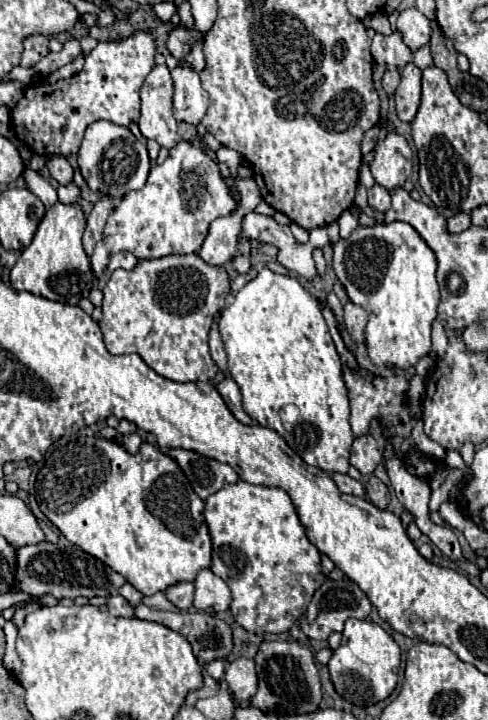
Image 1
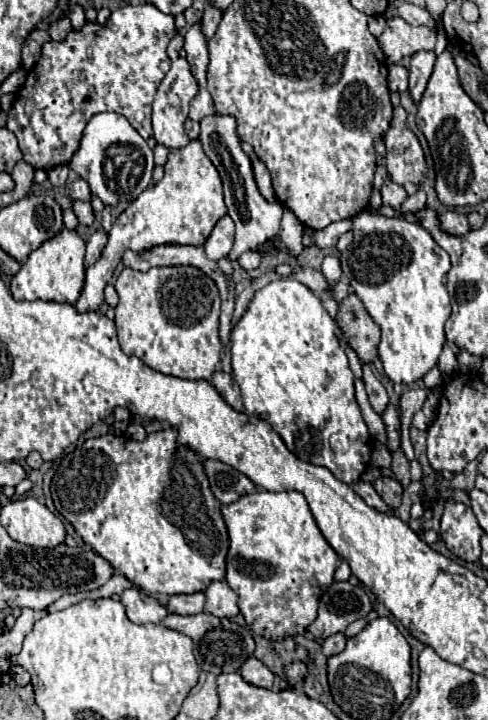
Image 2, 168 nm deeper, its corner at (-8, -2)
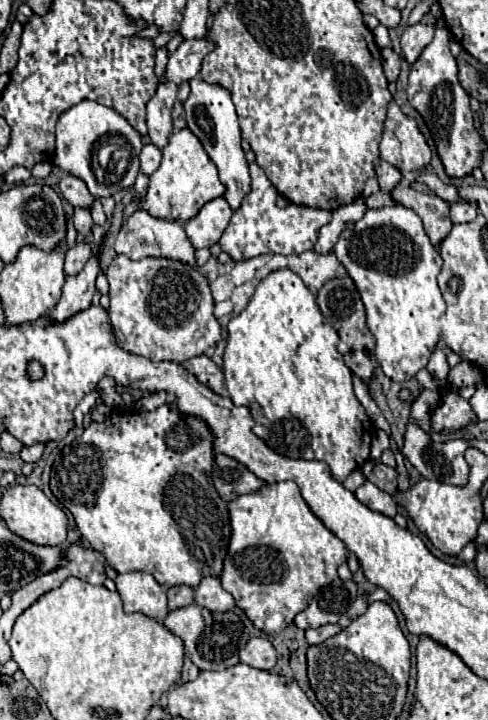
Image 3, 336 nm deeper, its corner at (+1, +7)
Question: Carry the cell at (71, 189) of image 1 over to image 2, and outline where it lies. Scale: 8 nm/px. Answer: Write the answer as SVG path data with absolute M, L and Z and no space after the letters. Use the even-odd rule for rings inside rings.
M73 200L73 212L79 218L79 222L85 224L85 226L91 226L93 220L95 220L93 208L91 208L89 202L77 202L77 200Z

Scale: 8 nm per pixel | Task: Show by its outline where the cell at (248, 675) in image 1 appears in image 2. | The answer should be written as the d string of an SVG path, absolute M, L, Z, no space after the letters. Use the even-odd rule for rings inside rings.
M253 656L247 658L247 662L241 666L239 674L241 674L241 678L245 682L249 682L253 686L259 686L259 688L267 688L267 690L271 690L273 688L273 682L275 682L273 672L263 662L259 662Z

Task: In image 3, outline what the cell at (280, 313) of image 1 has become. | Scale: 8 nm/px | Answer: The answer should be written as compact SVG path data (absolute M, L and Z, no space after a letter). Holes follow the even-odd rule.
M280 269L262 279L248 307L230 319L228 345L224 353L224 377L232 403L250 409L254 417L252 433L256 433L272 451L290 459L324 461L332 471L332 479L342 483L370 457L374 423L354 395L352 371L346 367L336 345L338 333L332 325L324 323L316 297L296 273Z

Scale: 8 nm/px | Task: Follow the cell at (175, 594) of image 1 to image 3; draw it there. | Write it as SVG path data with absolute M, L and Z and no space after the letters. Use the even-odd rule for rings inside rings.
M178 585L178 587L168 589L168 605L170 605L170 609L188 607L192 603L194 603L194 589L192 587Z

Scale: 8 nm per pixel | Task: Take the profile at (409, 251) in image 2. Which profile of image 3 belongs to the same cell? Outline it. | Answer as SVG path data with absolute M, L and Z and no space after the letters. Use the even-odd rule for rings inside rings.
M402 205L370 209L356 223L354 231L340 233L334 253L360 291L368 315L368 329L378 341L374 353L384 375L398 383L412 379L428 365L440 341L440 319L446 311L436 283L442 257L432 247L420 217Z

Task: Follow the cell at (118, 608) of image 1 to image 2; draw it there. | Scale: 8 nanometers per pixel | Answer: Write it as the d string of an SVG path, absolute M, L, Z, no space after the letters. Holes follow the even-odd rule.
M125 590L121 594L121 604L125 606L127 618L135 624L159 624L167 616L167 610L159 606L153 596L139 590Z

